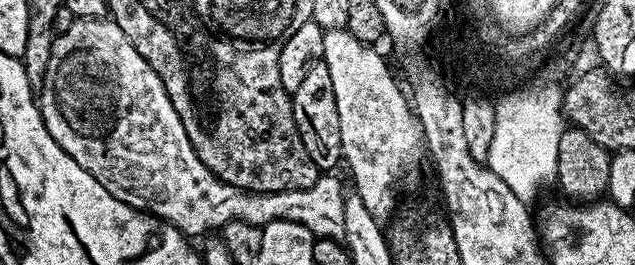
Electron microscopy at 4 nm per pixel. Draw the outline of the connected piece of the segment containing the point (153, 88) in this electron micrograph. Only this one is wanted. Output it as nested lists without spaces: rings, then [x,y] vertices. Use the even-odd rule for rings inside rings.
[[[76,19],[66,33],[54,38],[51,57],[47,63],[47,71],[42,77],[42,84],[39,89],[39,108],[41,117],[44,119],[44,125],[47,127],[51,137],[55,139],[55,141],[63,147],[63,151],[67,152],[67,155],[71,156],[71,158],[75,160],[75,163],[79,164],[79,167],[83,167],[105,191],[110,192],[110,194],[114,196],[115,199],[119,199],[120,202],[127,203],[128,206],[149,212],[163,221],[171,223],[185,236],[204,236],[210,231],[218,230],[229,221],[246,221],[252,225],[264,227],[267,223],[271,223],[275,220],[299,222],[300,225],[307,226],[316,238],[325,237],[339,239],[345,234],[345,198],[347,195],[345,190],[343,191],[342,183],[335,177],[337,176],[336,174],[325,173],[318,176],[316,183],[309,188],[273,193],[252,193],[246,189],[228,185],[226,181],[219,180],[219,178],[206,167],[203,161],[199,159],[194,148],[191,147],[191,141],[188,139],[186,131],[183,130],[182,120],[179,119],[178,112],[175,111],[174,104],[171,103],[170,96],[167,95],[166,88],[163,86],[162,80],[159,79],[158,73],[139,55],[138,49],[127,39],[122,29],[111,19]]]

